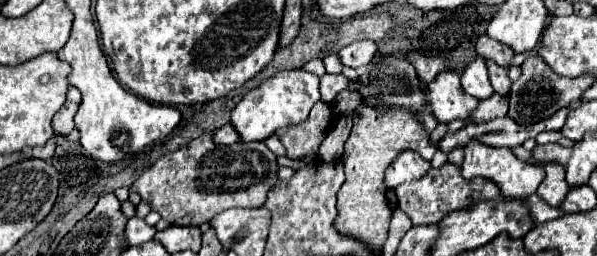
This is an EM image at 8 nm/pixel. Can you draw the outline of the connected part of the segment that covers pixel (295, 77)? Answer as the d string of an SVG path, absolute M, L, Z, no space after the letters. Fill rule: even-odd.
M285 70L265 80L257 90L251 90L231 112L231 126L235 126L241 142L263 142L281 126L297 126L319 100L319 78L307 70Z

